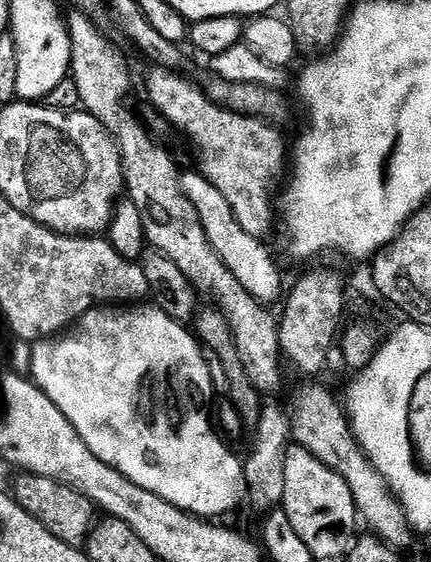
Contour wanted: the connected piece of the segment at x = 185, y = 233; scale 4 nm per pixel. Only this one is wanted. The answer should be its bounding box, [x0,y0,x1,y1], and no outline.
[67,17,283,396]

